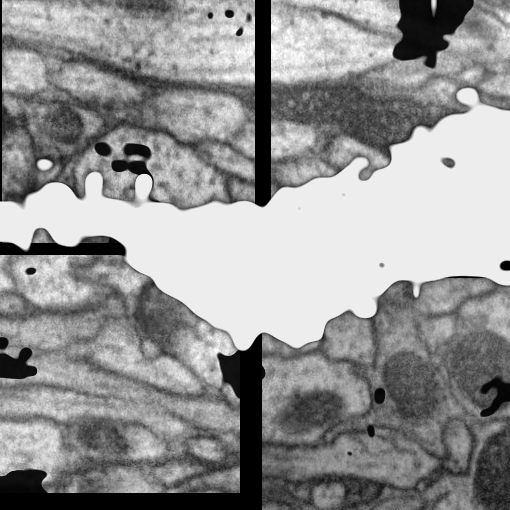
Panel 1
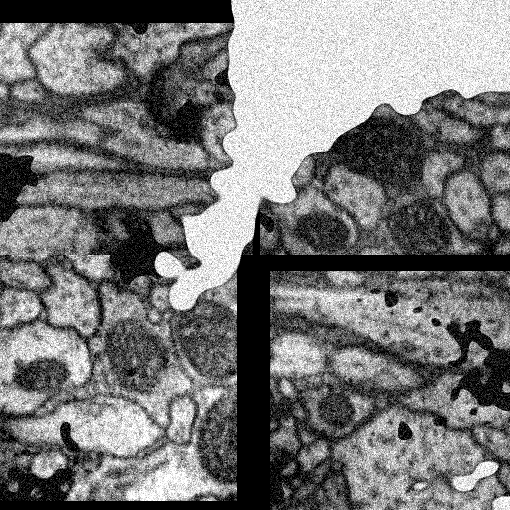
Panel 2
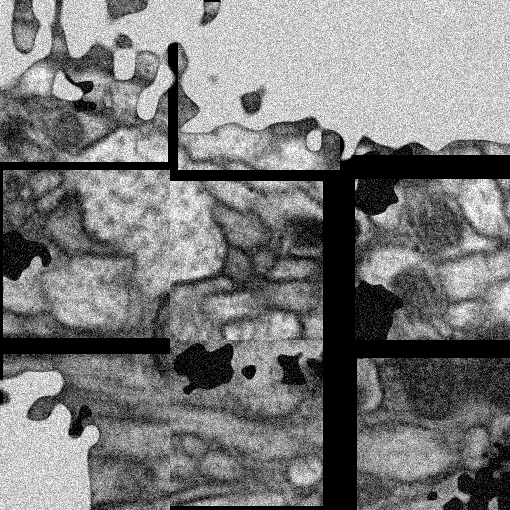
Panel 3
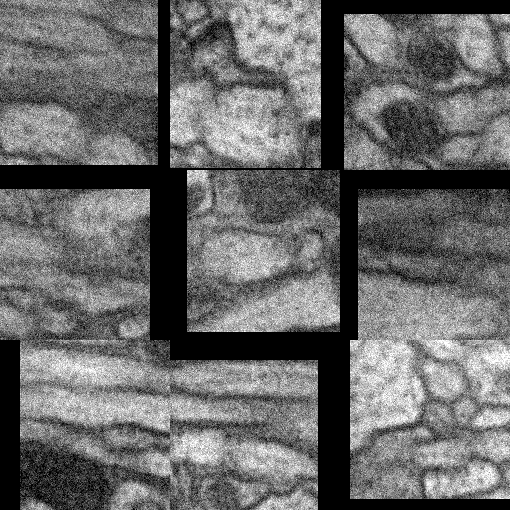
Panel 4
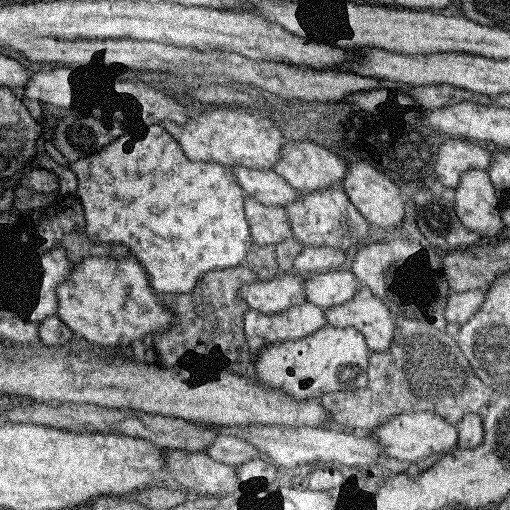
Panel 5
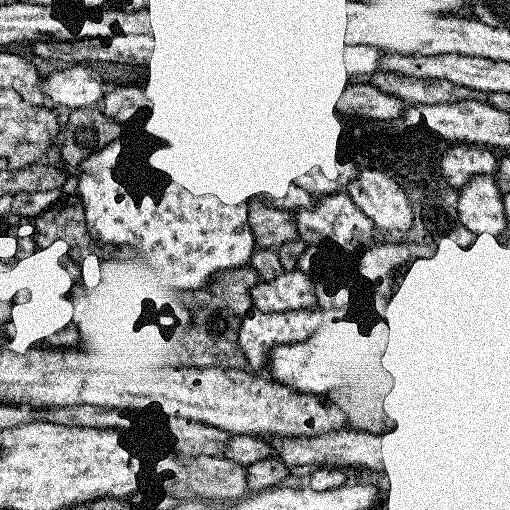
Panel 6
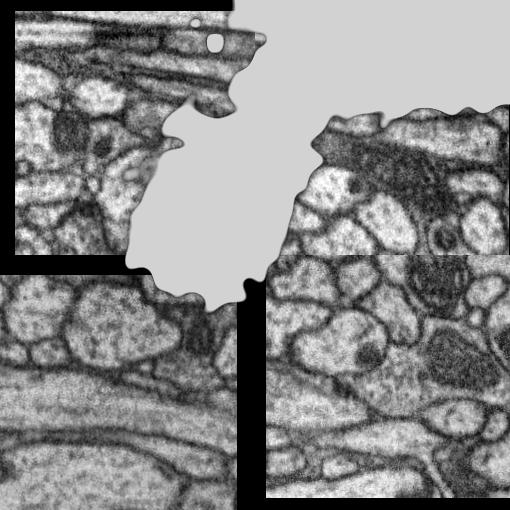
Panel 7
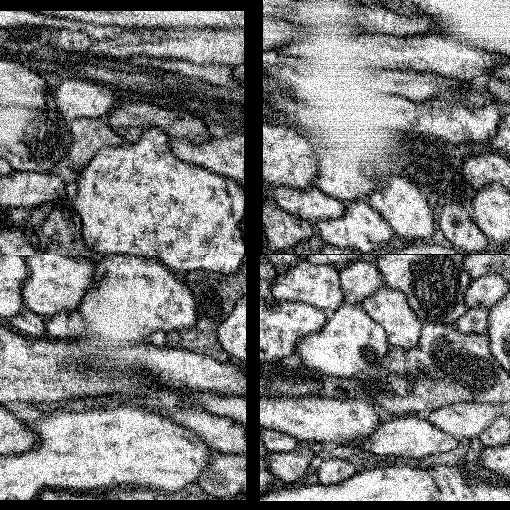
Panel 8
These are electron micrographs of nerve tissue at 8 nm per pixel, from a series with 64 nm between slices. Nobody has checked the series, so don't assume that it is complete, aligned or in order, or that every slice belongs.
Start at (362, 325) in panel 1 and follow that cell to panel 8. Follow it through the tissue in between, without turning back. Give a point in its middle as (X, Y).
(389, 307)

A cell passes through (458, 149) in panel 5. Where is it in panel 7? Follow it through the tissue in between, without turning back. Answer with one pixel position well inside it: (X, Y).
(464, 185)

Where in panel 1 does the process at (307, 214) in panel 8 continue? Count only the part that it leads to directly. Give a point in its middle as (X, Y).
(221, 156)

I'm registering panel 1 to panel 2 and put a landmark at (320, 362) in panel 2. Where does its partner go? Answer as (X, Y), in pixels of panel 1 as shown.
(53, 78)

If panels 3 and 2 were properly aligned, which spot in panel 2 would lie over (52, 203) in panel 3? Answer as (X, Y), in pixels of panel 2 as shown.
(319, 476)

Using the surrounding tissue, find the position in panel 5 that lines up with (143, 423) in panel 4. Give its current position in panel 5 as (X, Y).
(464, 84)

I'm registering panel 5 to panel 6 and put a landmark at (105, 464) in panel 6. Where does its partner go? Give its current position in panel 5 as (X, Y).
(105, 464)

